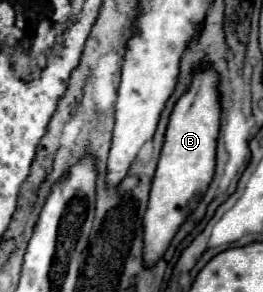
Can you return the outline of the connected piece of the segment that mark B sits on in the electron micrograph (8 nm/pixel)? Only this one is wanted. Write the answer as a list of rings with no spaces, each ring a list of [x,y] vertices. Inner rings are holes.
[[[203,70],[193,76],[189,92],[175,104],[157,172],[153,178],[147,212],[143,216],[143,266],[155,266],[185,218],[199,206],[215,172],[215,146],[219,136],[219,92],[217,72]]]

